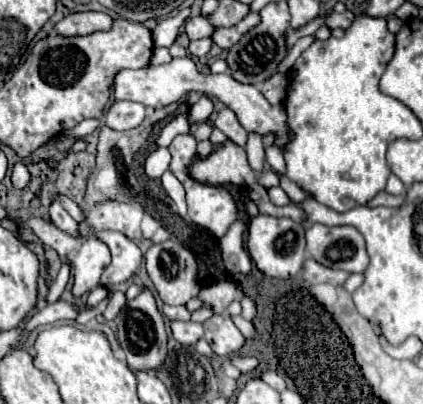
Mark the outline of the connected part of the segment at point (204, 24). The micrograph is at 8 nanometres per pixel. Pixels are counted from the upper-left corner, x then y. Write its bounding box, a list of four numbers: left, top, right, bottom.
[186,16,214,40]

